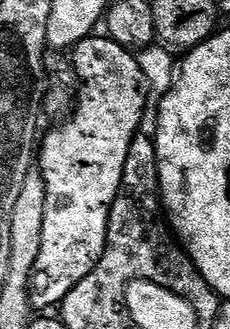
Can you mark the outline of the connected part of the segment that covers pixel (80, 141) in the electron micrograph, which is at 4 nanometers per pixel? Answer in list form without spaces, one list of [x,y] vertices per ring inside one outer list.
[[[91,34],[86,37],[84,40],[78,42],[74,48],[71,49],[70,59],[72,61],[73,67],[76,68],[76,72],[79,76],[79,88],[78,88],[78,99],[74,104],[74,111],[65,119],[63,122],[57,123],[57,128],[53,130],[52,133],[49,134],[48,137],[43,137],[42,143],[38,148],[38,170],[42,174],[42,178],[44,179],[44,186],[46,188],[46,218],[42,222],[42,250],[38,250],[38,262],[34,262],[34,270],[30,274],[30,282],[28,283],[28,297],[30,298],[30,302],[32,303],[33,309],[40,310],[40,308],[52,308],[55,306],[63,305],[64,299],[66,298],[66,294],[70,294],[70,290],[74,290],[74,286],[78,286],[78,282],[82,282],[82,278],[86,278],[86,274],[90,274],[90,270],[94,270],[94,266],[100,259],[102,258],[102,254],[104,253],[104,247],[108,245],[108,219],[110,218],[110,210],[112,209],[112,203],[114,202],[114,198],[118,194],[118,190],[120,189],[120,183],[122,182],[122,174],[124,173],[124,167],[126,166],[126,154],[130,150],[130,142],[133,140],[135,136],[141,131],[140,123],[144,120],[144,104],[146,105],[146,77],[142,74],[142,70],[140,69],[140,61],[137,59],[135,55],[129,49],[122,47],[118,42],[114,42],[113,40],[109,40],[107,35],[100,34]]]

